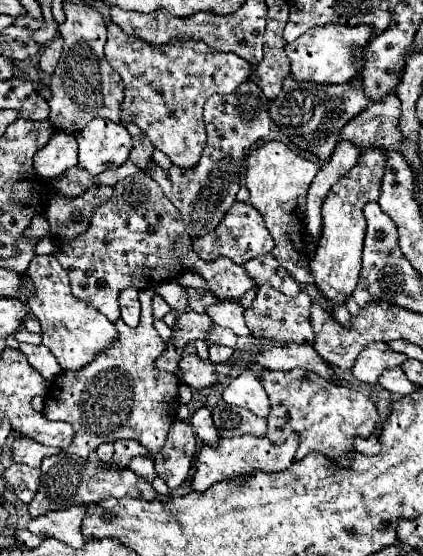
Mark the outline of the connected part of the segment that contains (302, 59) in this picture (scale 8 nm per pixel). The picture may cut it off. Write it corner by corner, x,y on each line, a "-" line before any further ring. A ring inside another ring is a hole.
324,25
306,31
302,37
284,47
286,55
292,61
292,77
296,77
296,81
312,81
326,85
350,81
356,75
356,71
362,69
362,49
370,41
370,33
372,29
368,25
360,27

